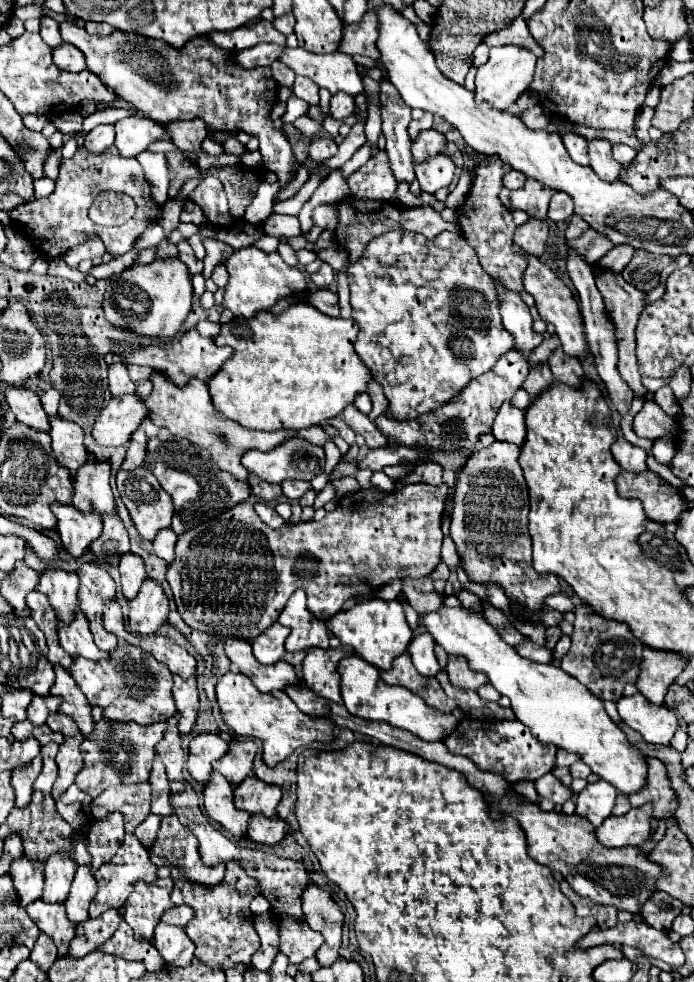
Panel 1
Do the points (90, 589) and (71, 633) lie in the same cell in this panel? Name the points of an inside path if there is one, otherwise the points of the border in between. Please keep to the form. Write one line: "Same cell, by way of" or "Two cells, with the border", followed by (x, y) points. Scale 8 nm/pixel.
Two cells, with the border (79, 607), (83, 611), (83, 614), (87, 617), (88, 623), (90, 624), (91, 632), (94, 636), (95, 644), (101, 650), (104, 650), (108, 653)

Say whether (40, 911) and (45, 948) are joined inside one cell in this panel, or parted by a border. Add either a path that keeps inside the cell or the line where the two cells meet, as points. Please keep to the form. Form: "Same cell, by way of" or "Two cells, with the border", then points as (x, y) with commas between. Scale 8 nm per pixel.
Two cells, with the border (42, 933), (46, 934), (47, 936), (49, 936), (49, 938), (52, 938), (55, 941), (56, 947), (58, 948), (58, 957)

